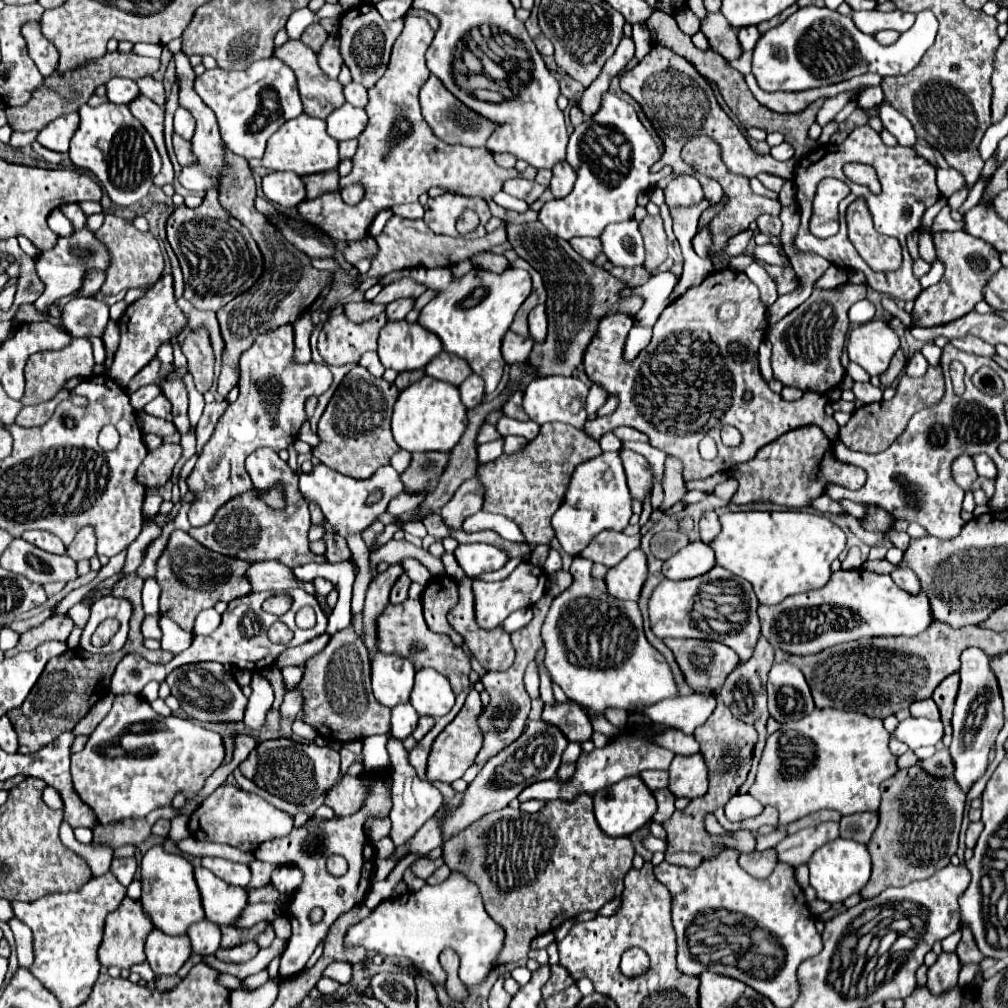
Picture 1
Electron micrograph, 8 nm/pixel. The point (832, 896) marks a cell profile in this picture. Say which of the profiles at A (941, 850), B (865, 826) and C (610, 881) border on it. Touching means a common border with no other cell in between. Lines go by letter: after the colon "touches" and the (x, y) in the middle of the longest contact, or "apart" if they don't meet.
A: touches (870, 867)
B: touches (852, 839)
C: apart

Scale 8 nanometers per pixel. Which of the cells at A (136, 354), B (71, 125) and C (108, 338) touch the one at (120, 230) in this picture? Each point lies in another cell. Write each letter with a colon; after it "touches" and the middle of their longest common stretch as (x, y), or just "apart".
A: touches (157, 281)
B: apart
C: apart

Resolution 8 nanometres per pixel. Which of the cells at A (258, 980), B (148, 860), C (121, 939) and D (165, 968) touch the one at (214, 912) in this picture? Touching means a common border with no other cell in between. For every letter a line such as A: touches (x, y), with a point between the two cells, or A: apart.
A: apart
B: touches (199, 892)
C: apart
D: apart

